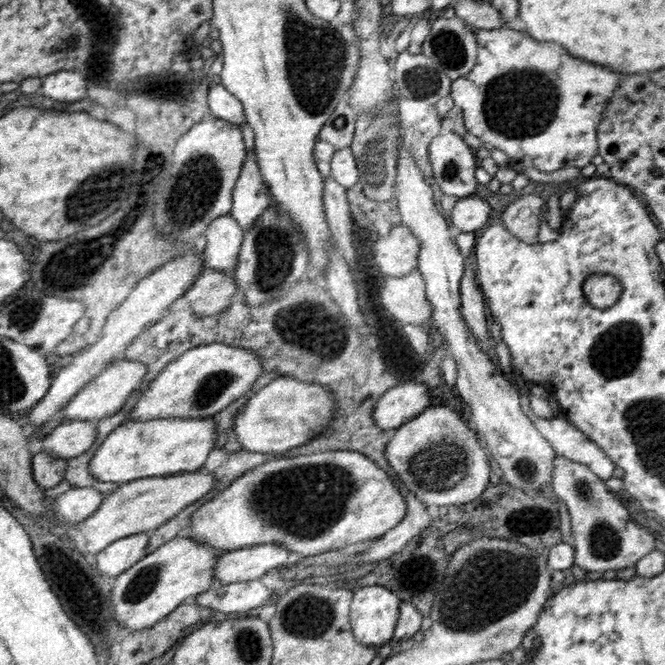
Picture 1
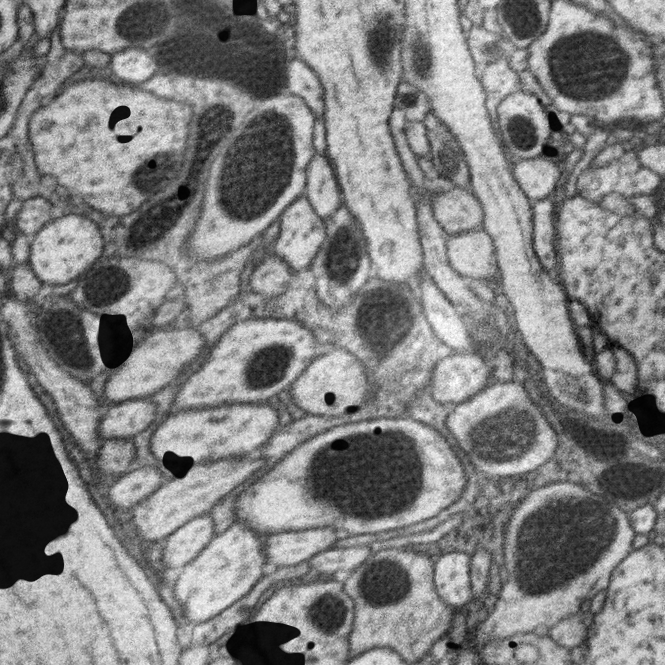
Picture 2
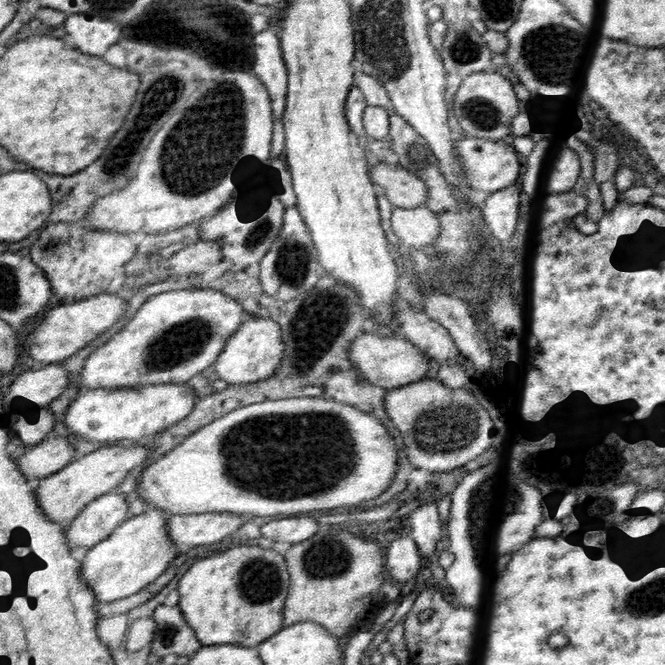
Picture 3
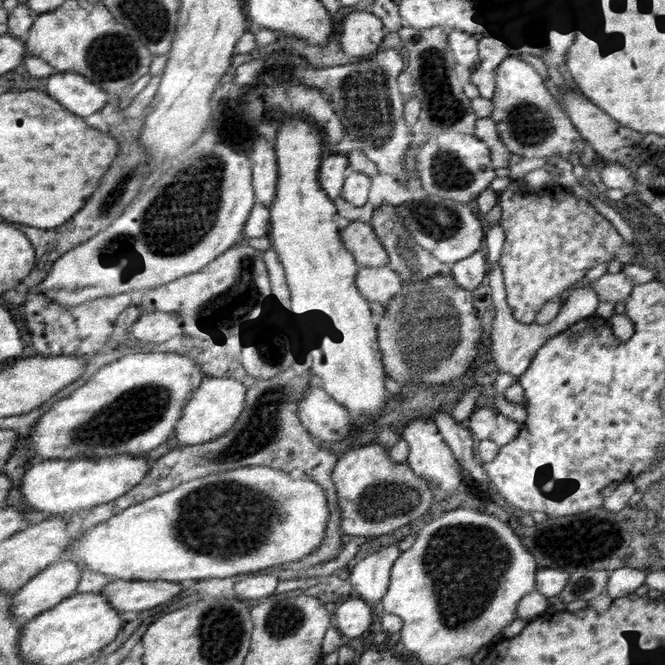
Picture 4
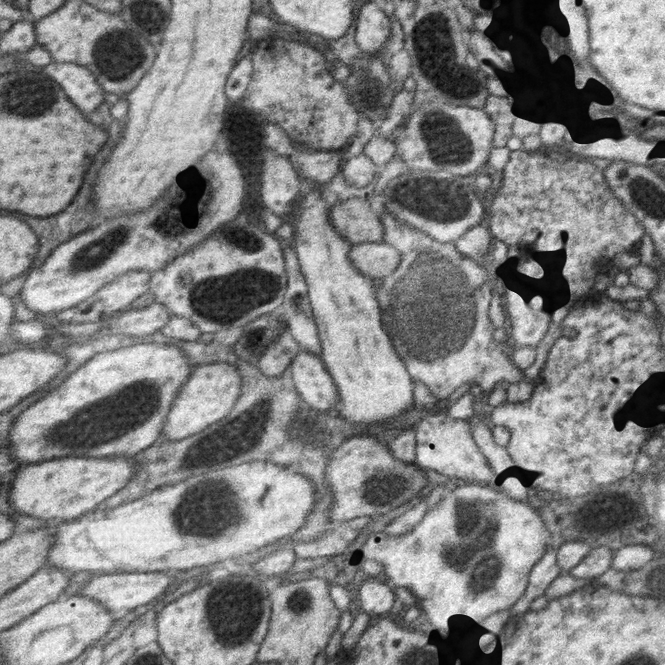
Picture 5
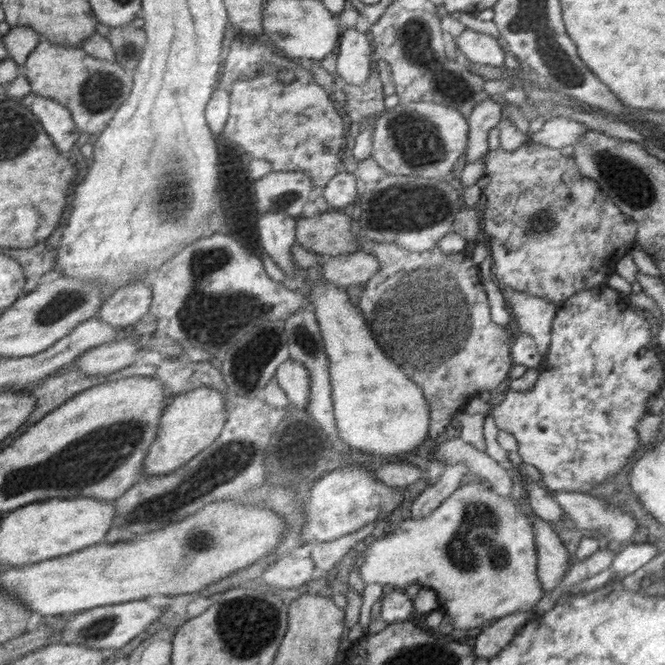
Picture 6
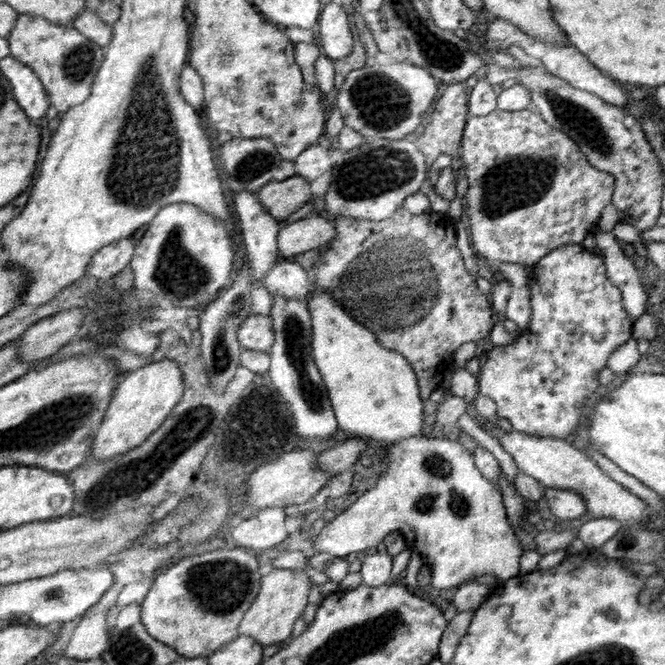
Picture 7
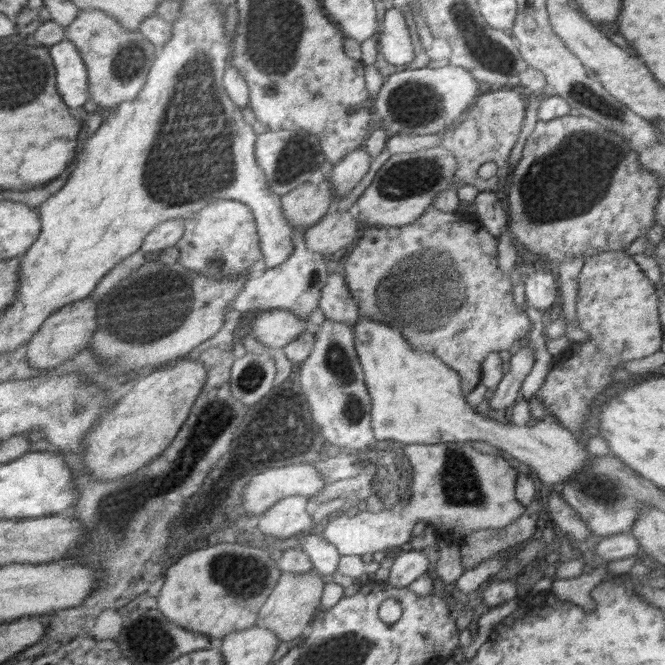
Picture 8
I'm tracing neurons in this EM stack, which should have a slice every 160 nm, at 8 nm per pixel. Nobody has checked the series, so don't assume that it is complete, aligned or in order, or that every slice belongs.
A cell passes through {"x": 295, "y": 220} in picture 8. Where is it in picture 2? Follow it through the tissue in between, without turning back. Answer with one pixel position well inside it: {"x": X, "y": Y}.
{"x": 459, "y": 211}

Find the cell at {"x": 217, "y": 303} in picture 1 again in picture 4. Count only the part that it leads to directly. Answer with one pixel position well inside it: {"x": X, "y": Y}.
{"x": 152, "y": 329}

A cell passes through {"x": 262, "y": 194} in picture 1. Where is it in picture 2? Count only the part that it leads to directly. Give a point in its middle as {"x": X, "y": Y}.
{"x": 323, "y": 190}

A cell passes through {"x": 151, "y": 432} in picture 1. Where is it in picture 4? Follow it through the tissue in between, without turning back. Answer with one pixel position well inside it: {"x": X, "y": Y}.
{"x": 66, "y": 487}

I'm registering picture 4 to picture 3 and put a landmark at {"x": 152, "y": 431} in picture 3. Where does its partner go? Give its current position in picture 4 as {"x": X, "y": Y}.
{"x": 130, "y": 491}

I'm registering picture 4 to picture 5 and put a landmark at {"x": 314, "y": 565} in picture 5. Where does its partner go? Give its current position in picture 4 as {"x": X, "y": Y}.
{"x": 295, "y": 581}

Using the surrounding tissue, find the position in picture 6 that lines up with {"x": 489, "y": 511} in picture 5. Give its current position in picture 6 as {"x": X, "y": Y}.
{"x": 500, "y": 514}

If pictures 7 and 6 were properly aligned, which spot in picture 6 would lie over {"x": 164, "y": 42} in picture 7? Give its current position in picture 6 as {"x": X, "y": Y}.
{"x": 187, "y": 78}

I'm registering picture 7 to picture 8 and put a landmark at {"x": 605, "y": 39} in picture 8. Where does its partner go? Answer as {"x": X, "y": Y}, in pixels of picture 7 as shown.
{"x": 552, "y": 28}

